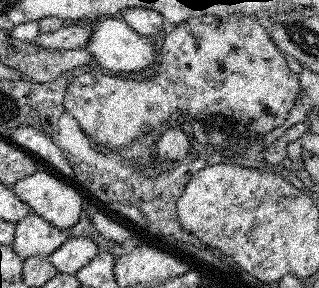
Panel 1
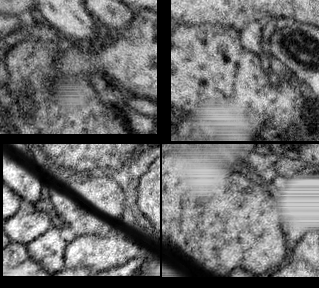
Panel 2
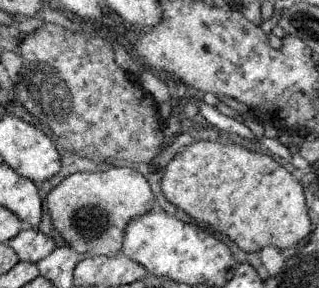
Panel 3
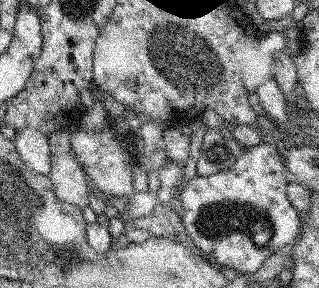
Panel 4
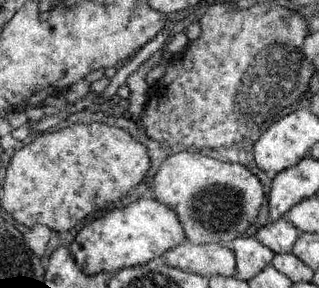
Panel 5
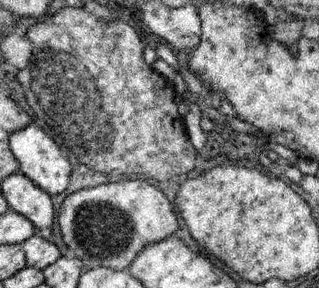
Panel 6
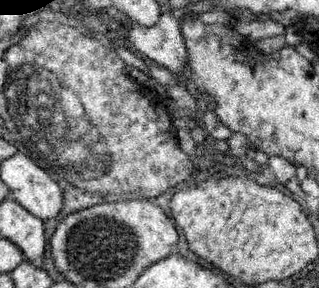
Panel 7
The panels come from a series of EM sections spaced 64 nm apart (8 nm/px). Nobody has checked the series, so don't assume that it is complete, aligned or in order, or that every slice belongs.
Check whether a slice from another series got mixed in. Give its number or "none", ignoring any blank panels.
4

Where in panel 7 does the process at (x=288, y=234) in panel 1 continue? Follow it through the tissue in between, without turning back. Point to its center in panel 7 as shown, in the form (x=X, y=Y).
(x=258, y=235)

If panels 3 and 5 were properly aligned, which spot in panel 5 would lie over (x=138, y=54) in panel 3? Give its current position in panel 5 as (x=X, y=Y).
(x=181, y=36)

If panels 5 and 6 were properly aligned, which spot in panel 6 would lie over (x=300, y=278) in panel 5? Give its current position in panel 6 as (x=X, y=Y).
(x=15, y=287)

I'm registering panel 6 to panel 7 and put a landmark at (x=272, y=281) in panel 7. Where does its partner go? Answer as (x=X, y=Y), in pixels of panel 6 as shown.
(x=278, y=283)

